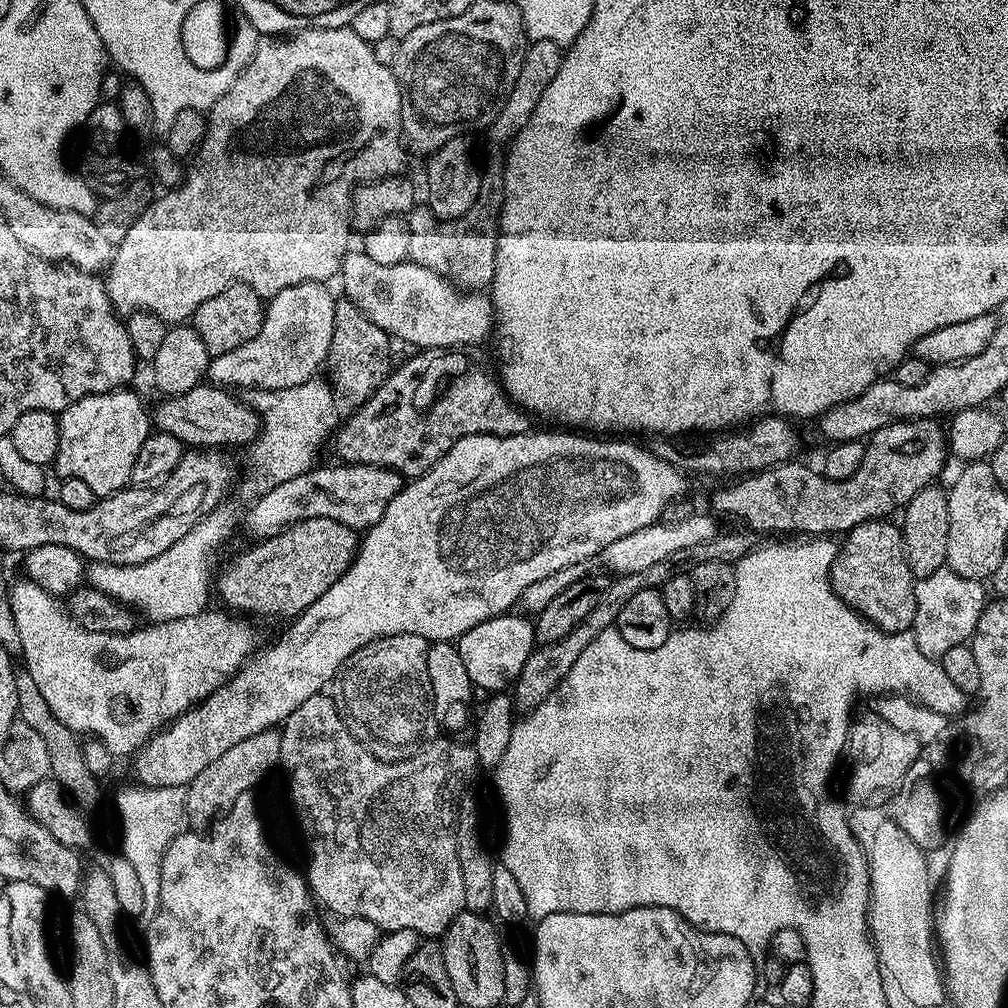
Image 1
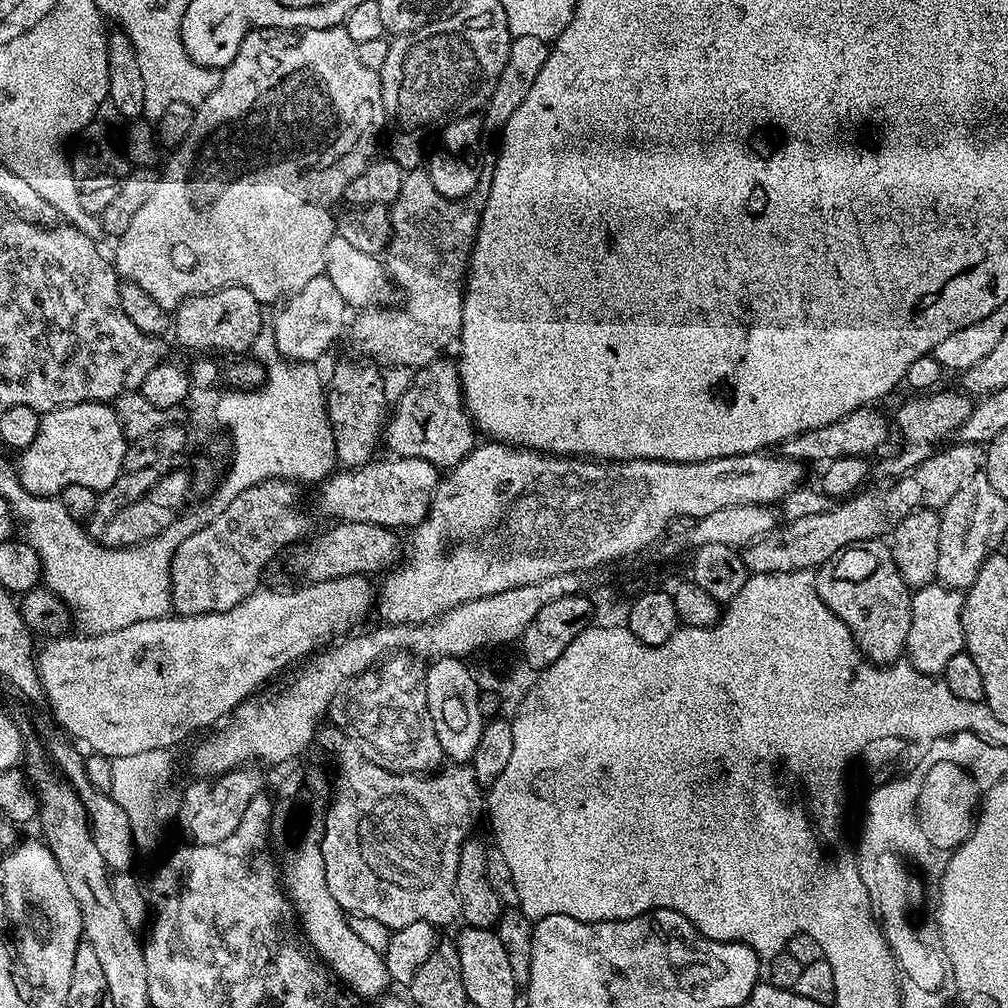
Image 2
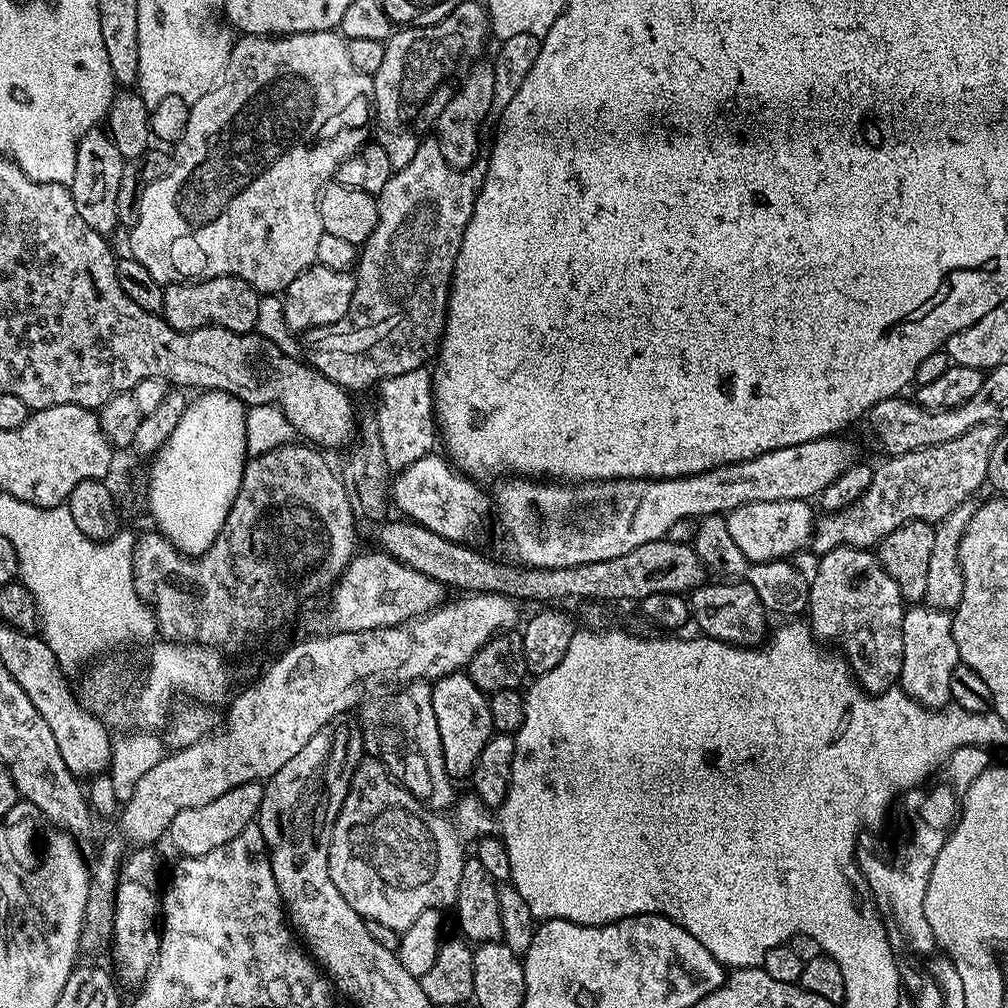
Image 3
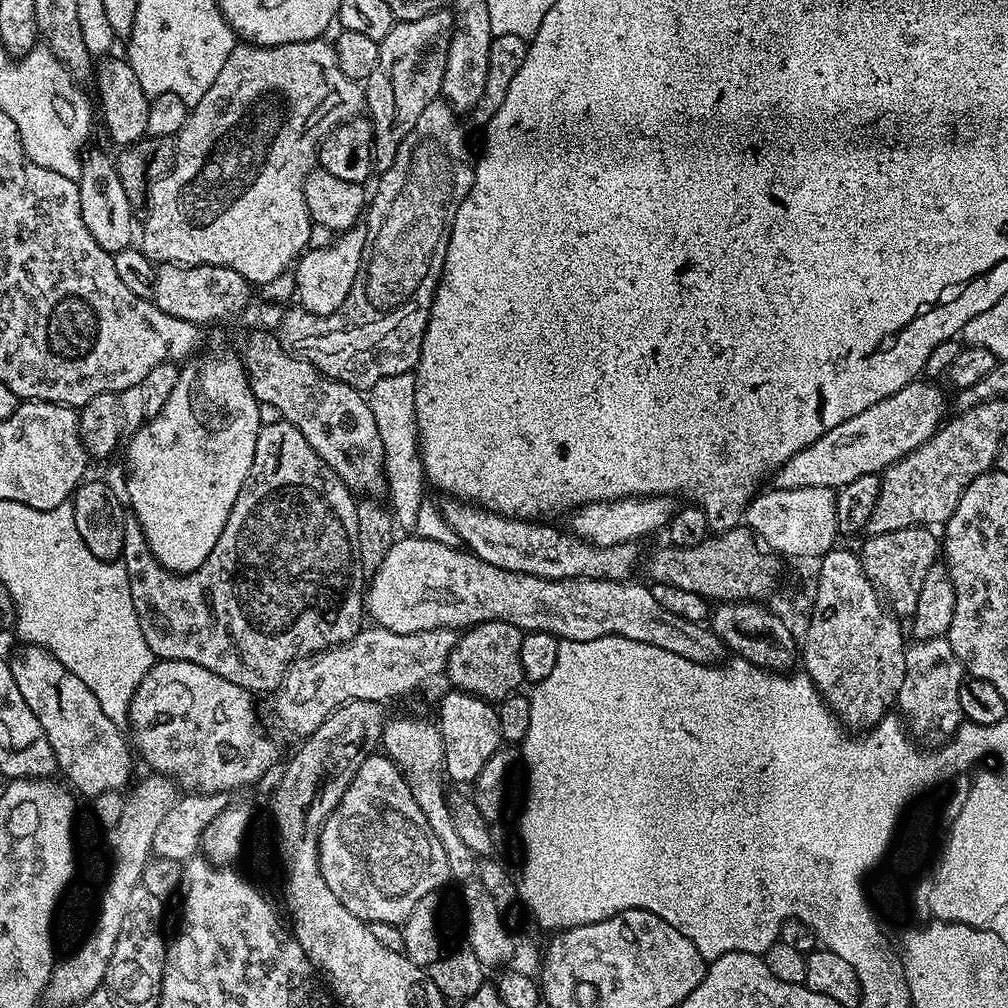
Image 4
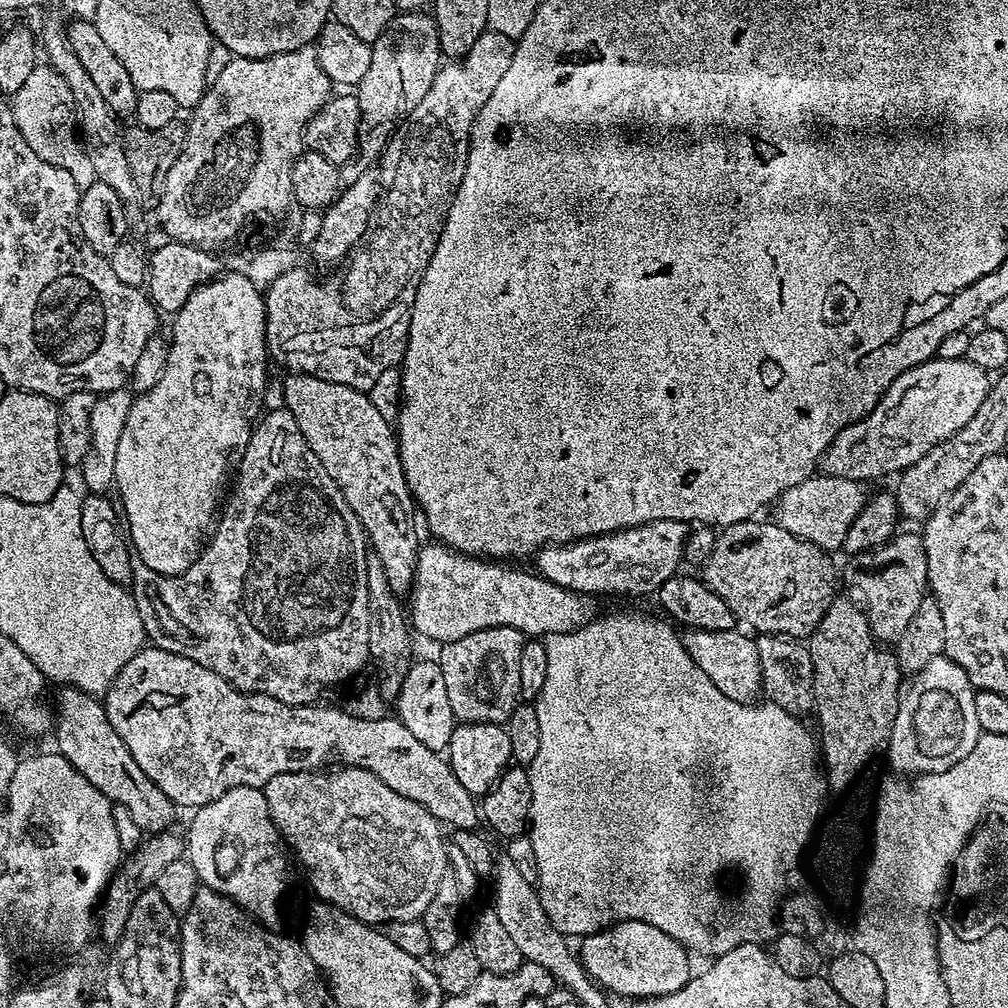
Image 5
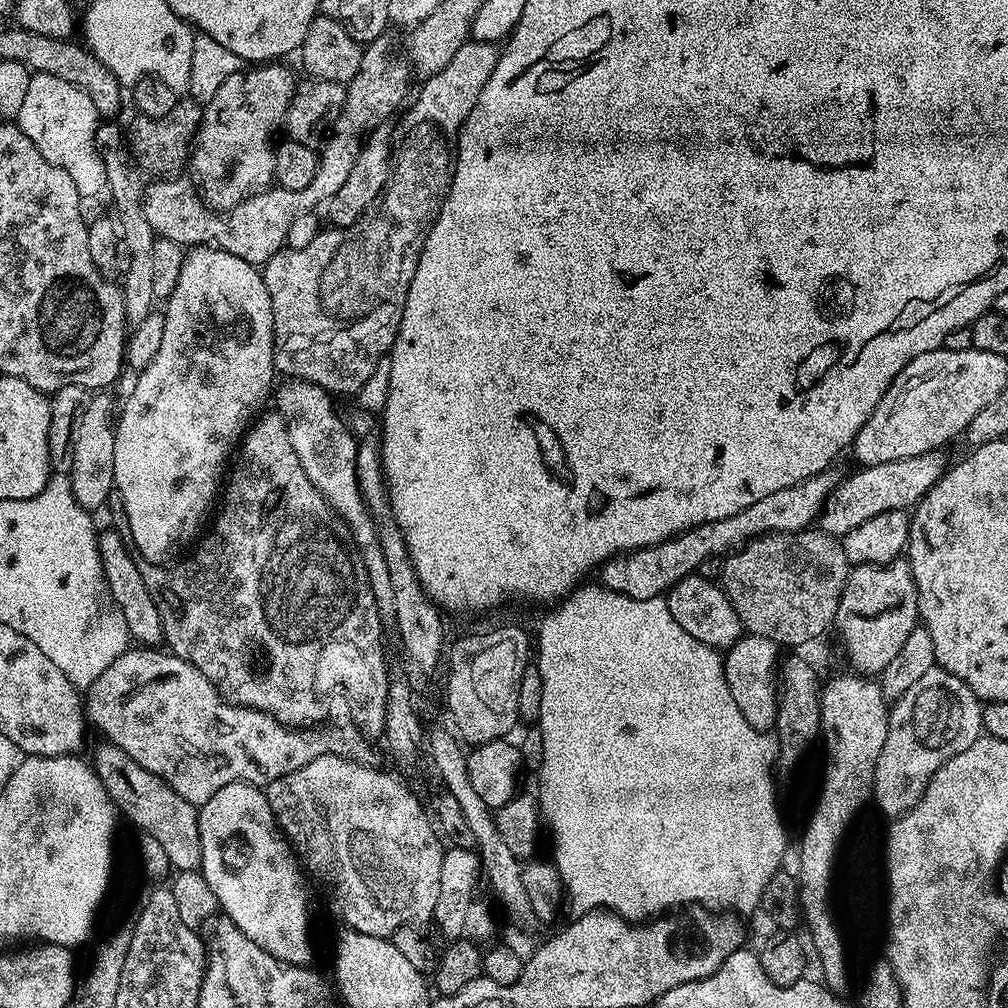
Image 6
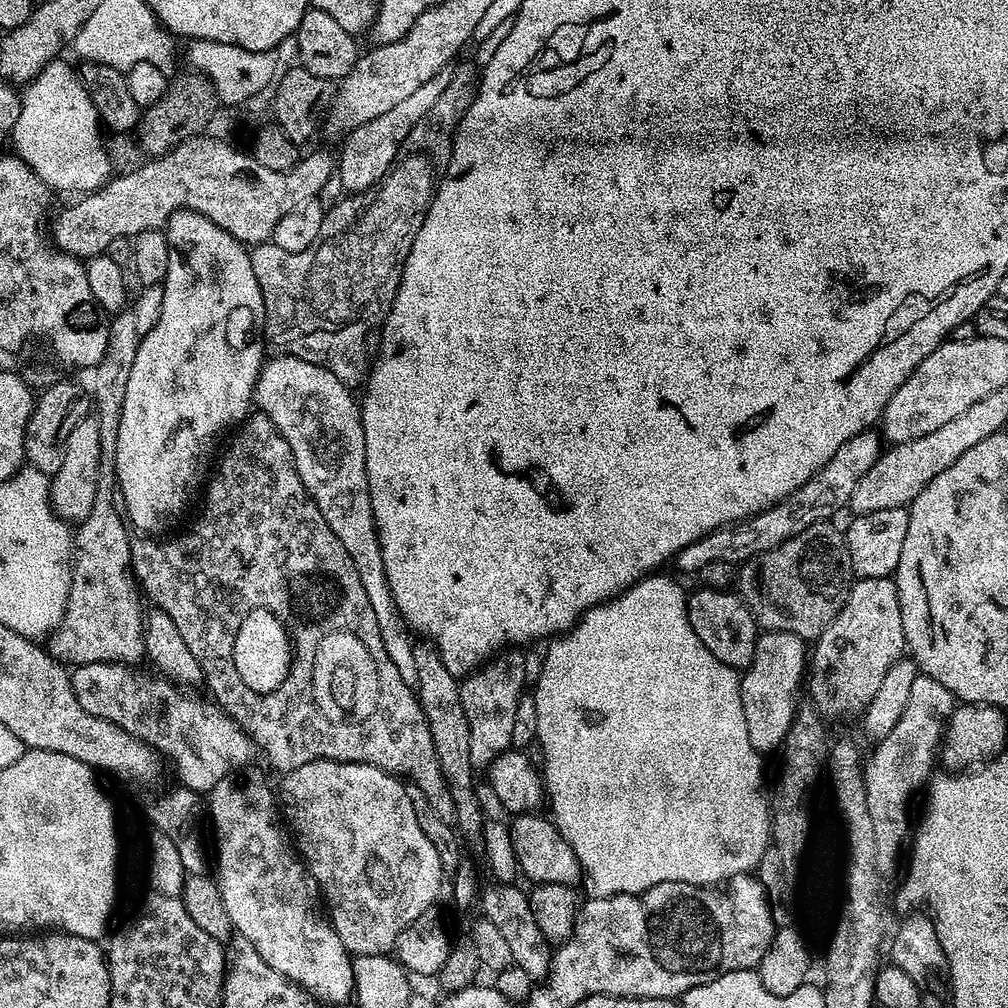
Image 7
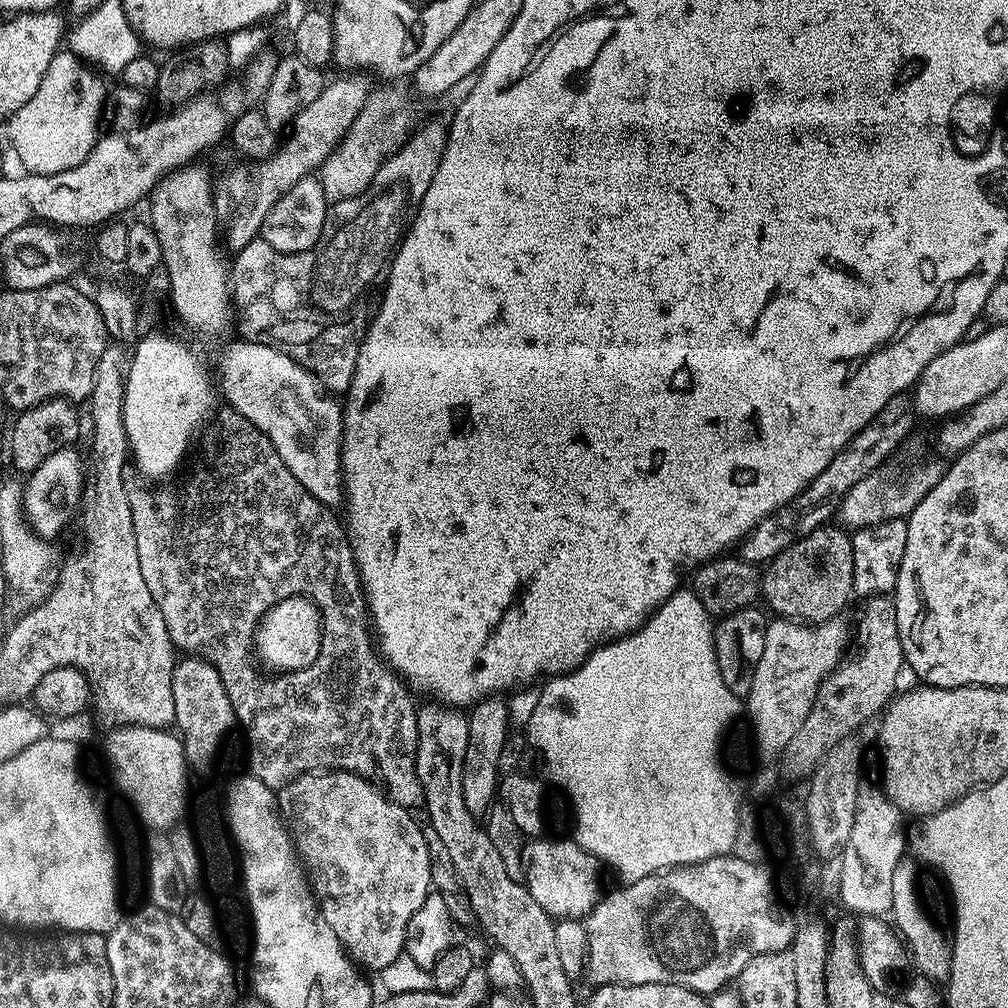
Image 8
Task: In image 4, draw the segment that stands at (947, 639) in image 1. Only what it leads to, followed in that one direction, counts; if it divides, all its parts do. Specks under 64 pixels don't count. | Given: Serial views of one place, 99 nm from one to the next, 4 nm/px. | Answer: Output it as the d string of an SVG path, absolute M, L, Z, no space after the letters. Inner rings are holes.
M935 636L929 640L916 640L915 642L909 643L907 645L904 657L906 658L906 678L902 678L902 690L900 691L898 697L898 709L900 708L899 715L903 717L906 721L906 727L913 737L917 741L923 742L925 740L925 745L928 746L940 746L945 742L952 739L952 736L959 730L962 721L964 720L964 715L962 714L962 706L958 706L958 686L960 685L961 680L964 679L966 673L960 663L960 659L954 654L954 650L950 646L950 642L944 636Z

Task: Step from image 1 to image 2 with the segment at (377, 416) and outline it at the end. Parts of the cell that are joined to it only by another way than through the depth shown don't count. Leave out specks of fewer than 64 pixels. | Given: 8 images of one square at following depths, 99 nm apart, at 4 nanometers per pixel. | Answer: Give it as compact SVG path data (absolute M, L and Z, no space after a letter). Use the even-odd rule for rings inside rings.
M441 358L438 360L431 360L430 363L424 365L423 368L415 369L415 376L410 382L409 388L400 397L399 400L395 401L394 407L391 409L390 415L387 417L384 430L382 433L382 444L386 449L389 448L389 453L392 456L405 456L406 458L422 458L426 462L430 462L438 470L450 470L458 462L462 462L462 458L466 458L472 452L472 449L477 447L478 429L471 416L468 415L468 408L464 405L464 387L460 385L460 369L455 363L452 364L448 361L448 358Z

